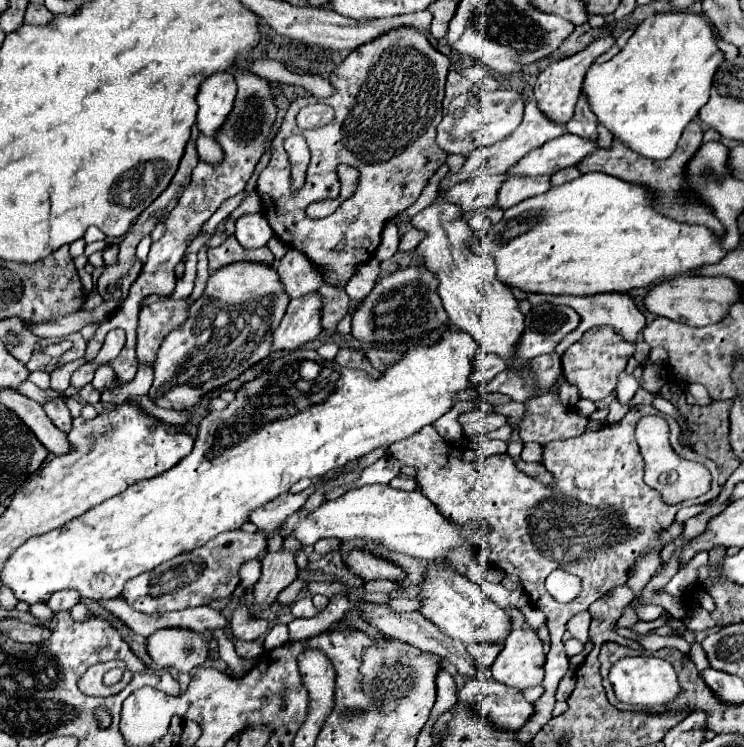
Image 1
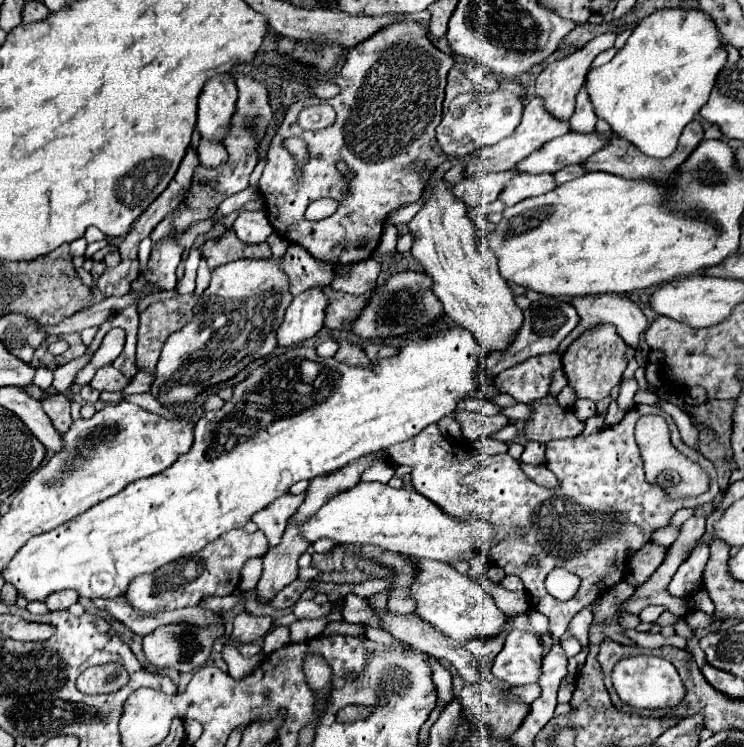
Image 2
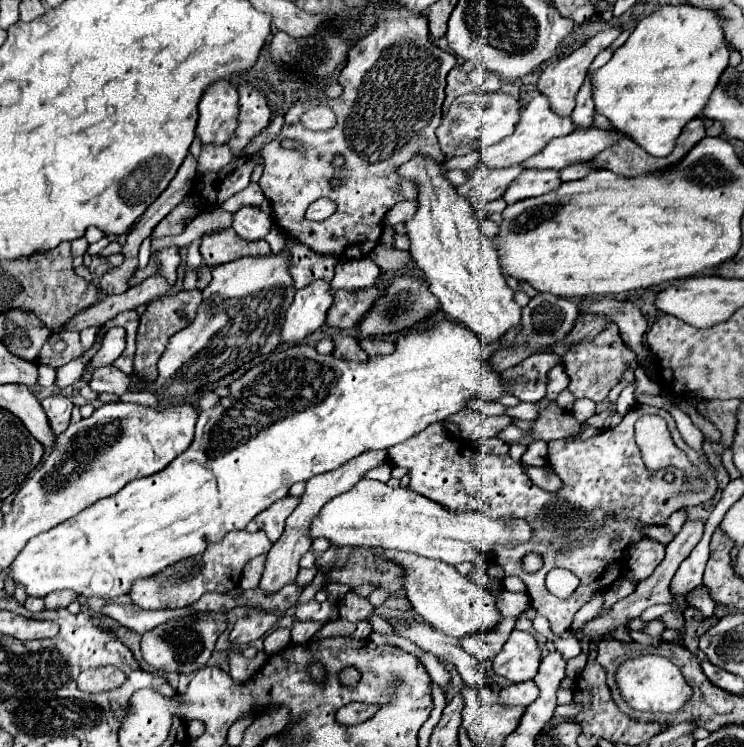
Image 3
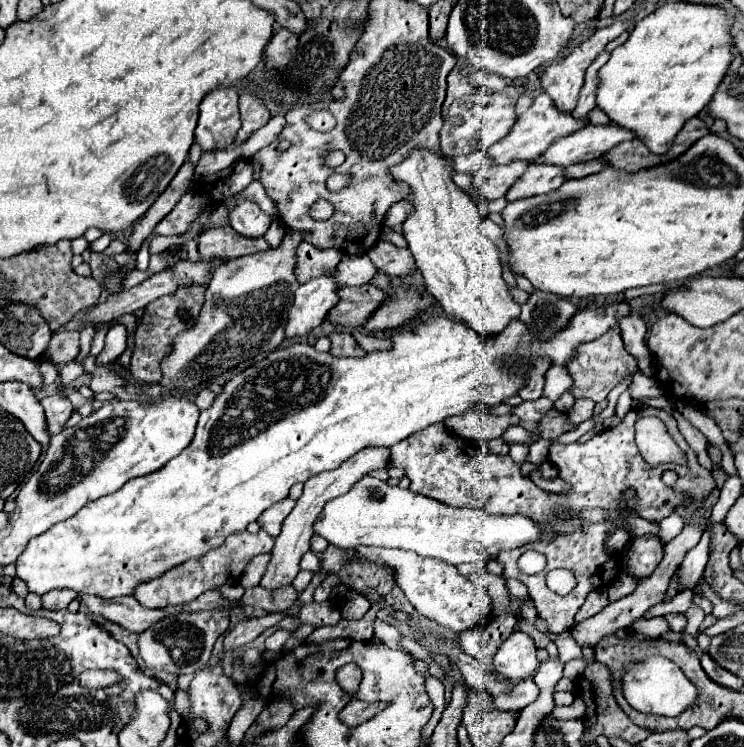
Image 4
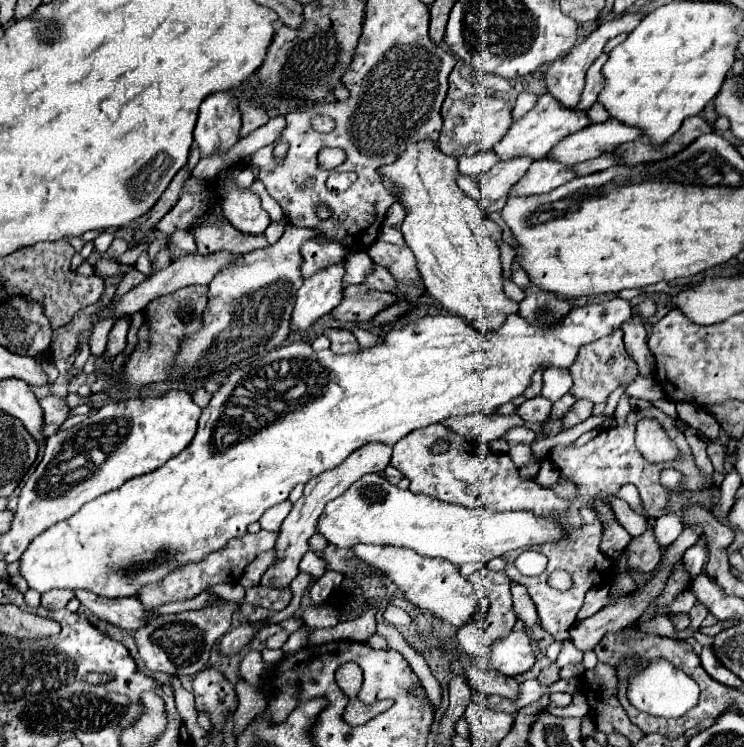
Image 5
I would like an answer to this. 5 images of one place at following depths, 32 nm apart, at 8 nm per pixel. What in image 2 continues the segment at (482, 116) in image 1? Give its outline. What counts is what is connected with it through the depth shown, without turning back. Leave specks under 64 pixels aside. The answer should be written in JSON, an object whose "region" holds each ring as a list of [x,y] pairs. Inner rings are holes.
{"region":[[[496,90],[496,92],[468,92],[452,100],[446,116],[436,128],[436,140],[448,158],[466,156],[476,152],[478,148],[492,146],[502,138],[510,136],[520,124],[524,110],[524,100],[512,92]]]}

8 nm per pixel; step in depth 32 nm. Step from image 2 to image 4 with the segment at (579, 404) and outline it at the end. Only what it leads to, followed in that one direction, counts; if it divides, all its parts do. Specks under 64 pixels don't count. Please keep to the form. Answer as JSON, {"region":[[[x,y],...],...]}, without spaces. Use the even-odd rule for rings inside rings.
{"region":[[[576,400],[572,410],[568,412],[568,422],[578,425],[593,416],[594,402],[592,400]]]}

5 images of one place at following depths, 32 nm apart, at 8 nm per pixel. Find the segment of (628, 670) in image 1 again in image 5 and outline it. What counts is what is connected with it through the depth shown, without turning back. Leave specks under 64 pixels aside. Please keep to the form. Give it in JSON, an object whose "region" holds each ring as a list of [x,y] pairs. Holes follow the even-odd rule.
{"region":[[[652,660],[640,668],[636,670],[636,676],[630,678],[628,684],[628,698],[638,710],[662,718],[680,718],[696,706],[696,700],[700,696],[698,684],[688,674],[674,668],[668,660]]]}

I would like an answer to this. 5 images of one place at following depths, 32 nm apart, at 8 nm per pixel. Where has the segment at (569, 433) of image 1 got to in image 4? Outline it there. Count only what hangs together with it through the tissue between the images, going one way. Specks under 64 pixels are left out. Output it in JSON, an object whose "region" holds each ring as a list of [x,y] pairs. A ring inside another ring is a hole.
{"region":[[[554,408],[540,420],[540,426],[538,426],[542,438],[556,438],[556,436],[560,436],[562,432],[566,432],[570,428],[572,426],[568,426],[566,416],[564,414],[558,414]]]}

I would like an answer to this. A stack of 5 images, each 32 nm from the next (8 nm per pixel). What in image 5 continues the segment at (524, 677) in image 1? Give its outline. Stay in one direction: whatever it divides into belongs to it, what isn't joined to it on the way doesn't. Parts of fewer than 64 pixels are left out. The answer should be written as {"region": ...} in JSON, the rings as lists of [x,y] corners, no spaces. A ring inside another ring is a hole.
{"region":[[[510,632],[510,636],[494,640],[490,650],[490,666],[506,676],[518,676],[530,670],[536,656],[530,648],[526,632]]]}

